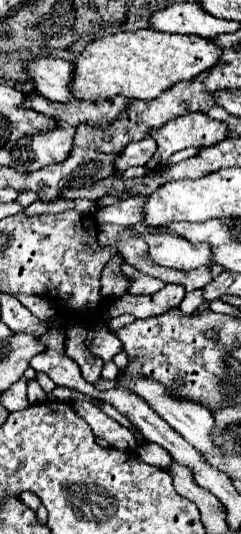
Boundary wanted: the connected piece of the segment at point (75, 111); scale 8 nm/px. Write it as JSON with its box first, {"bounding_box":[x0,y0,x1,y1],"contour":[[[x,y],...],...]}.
{"bounding_box":[26,93,128,127],"contour":[[[36,93],[28,95],[26,109],[34,109],[38,113],[44,113],[48,117],[54,117],[58,121],[64,121],[72,127],[78,127],[80,123],[92,123],[94,127],[100,127],[100,123],[110,123],[128,107],[128,99],[116,97],[116,99],[106,99],[106,101],[68,101],[68,103],[52,103]]]}

